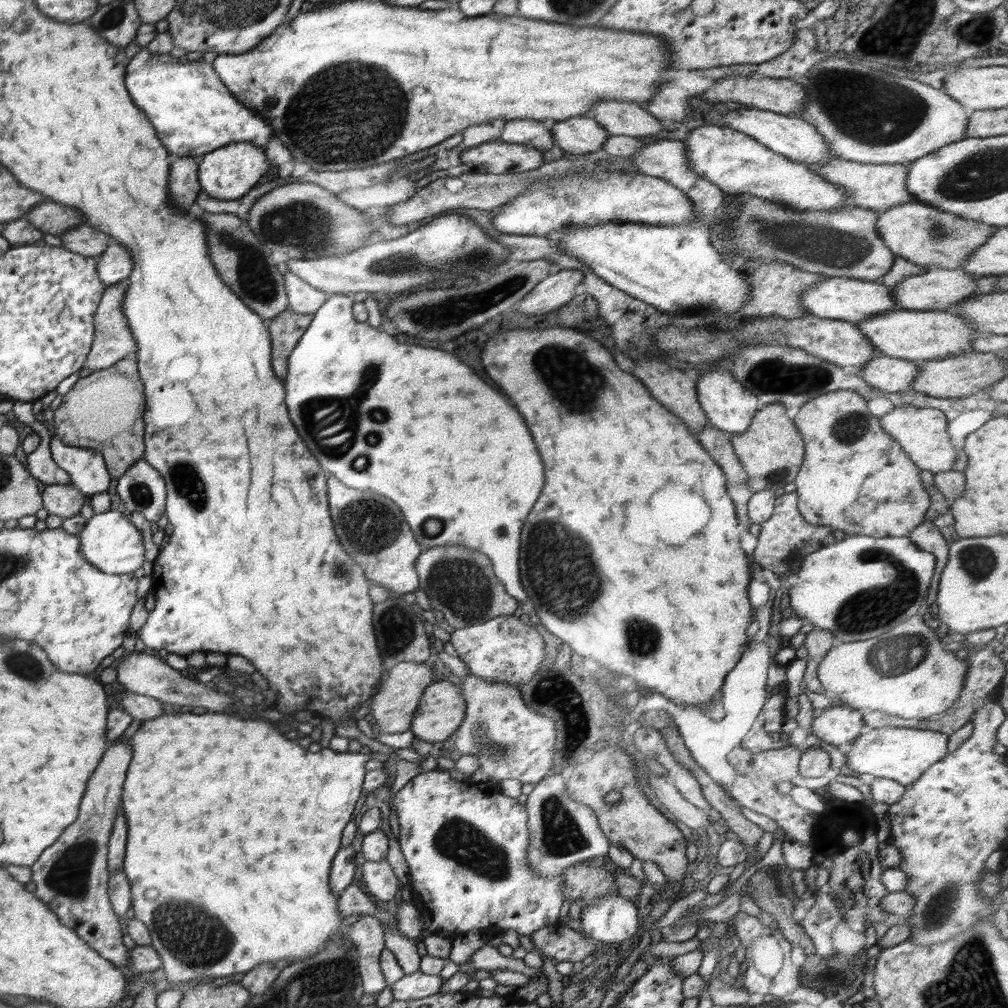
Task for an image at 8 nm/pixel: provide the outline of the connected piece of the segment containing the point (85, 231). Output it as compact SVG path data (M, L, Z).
M85 224L66 231L60 237L62 246L66 250L85 257L99 257L106 250L106 247L112 243L112 238L108 234Z

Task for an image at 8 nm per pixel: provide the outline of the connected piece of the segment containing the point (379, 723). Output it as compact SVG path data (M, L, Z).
M401 662L389 668L380 682L378 693L368 702L368 706L372 709L369 717L372 726L388 734L409 730L420 697L430 683L434 683L434 671L425 662Z

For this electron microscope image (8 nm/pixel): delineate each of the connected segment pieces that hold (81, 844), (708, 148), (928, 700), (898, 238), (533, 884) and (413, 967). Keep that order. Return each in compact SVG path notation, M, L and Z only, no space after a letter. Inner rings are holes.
M118 737L106 750L105 757L101 758L98 774L95 772L88 784L90 794L86 794L86 802L82 802L82 818L66 830L66 838L62 838L62 842L54 842L54 846L42 854L42 862L38 862L38 866L30 866L31 881L36 884L34 894L59 916L66 927L73 928L102 957L117 967L128 966L130 948L122 941L122 918L115 915L109 902L108 856L110 837L118 808L121 808L125 778L133 758L128 739Z
M704 125L690 131L682 141L688 168L700 178L719 186L725 194L748 193L799 211L842 209L850 205L846 204L848 196L842 188L826 182L806 165L791 161L738 130Z
M915 614L879 637L834 645L824 654L818 666L820 683L826 690L832 690L838 697L837 702L844 706L880 710L894 717L922 719L950 709L959 700L958 696L964 688L968 663L964 658L956 657L954 651L946 649L934 628L924 623L924 618Z
M912 200L879 211L875 232L896 257L902 257L918 266L940 269L958 269L974 249L980 247L996 227L966 220L950 212L942 212L928 204Z
M438 768L428 772L420 773L413 777L405 786L400 789L390 800L390 812L396 810L400 829L399 843L402 854L405 855L408 872L410 872L410 884L412 893L412 904L418 909L420 915L420 938L426 934L441 935L447 937L460 936L470 930L484 932L490 928L500 930L514 930L519 935L529 936L536 930L541 930L545 926L554 925L559 922L560 910L564 904L564 877L562 872L552 875L552 877L542 877L532 871L530 861L528 861L528 826L526 805L520 804L517 799L502 794L499 785L494 785L491 781L482 782L484 776L480 772L468 777L458 777L453 775L452 770Z
M399 929L384 930L384 934L385 948L394 953L404 975L414 974L414 972L419 971L421 956L417 952L417 946L414 940L406 938Z

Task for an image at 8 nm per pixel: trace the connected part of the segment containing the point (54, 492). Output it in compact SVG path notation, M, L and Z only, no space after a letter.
M72 484L46 485L44 498L48 515L54 514L54 516L60 516L63 519L72 518L78 514L89 499Z

